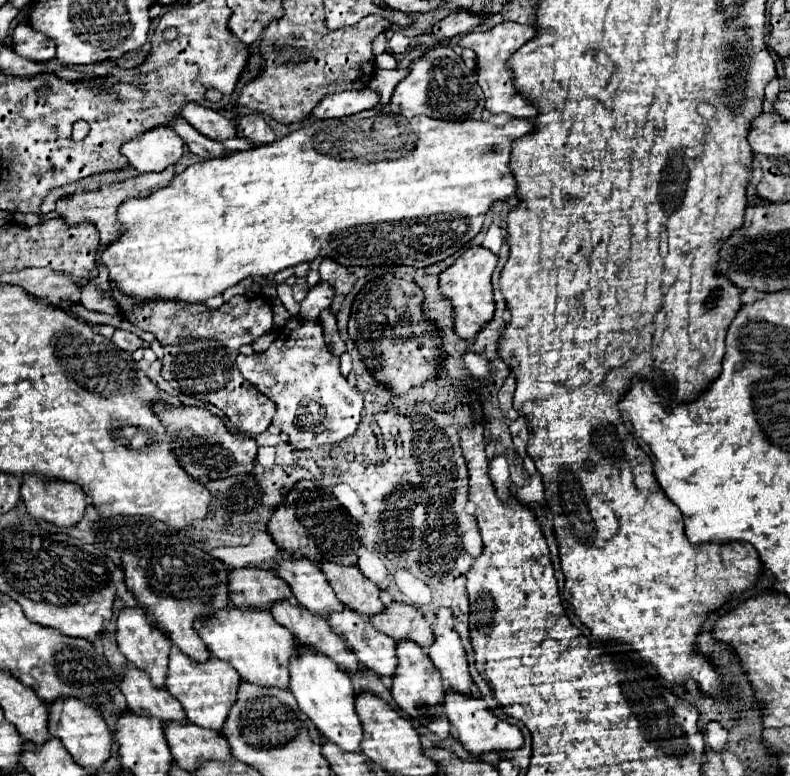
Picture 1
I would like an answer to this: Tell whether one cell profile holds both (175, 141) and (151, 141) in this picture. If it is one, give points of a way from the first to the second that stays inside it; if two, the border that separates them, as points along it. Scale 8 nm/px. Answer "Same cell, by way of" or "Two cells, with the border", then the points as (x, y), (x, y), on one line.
Same cell, by way of (163, 146)

